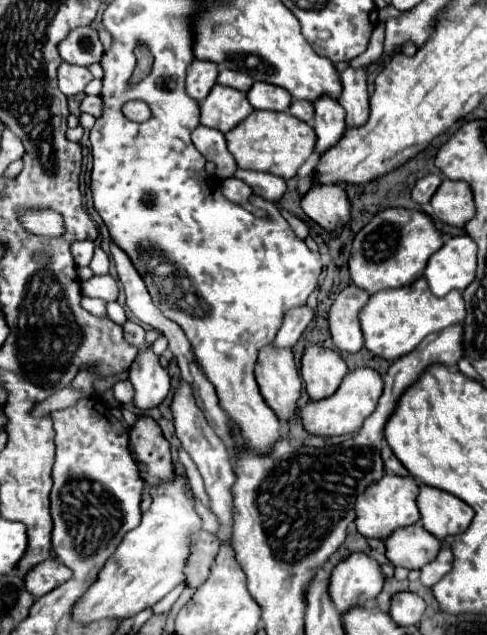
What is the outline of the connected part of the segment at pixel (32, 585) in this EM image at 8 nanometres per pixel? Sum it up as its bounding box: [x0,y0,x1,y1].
[25,559,73,597]

